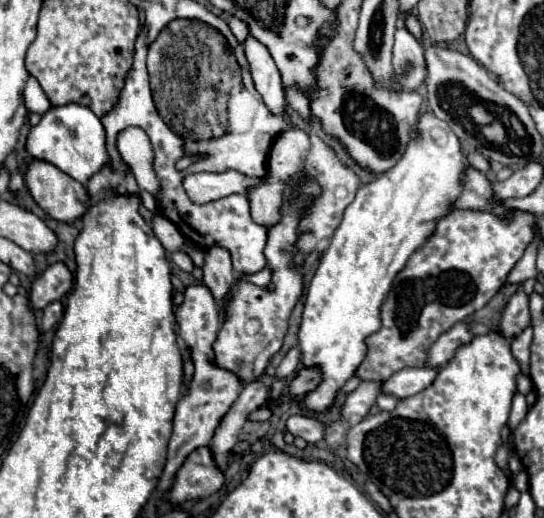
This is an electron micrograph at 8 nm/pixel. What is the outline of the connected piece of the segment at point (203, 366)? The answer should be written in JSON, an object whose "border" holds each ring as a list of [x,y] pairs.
{"border":[[[193,285],[185,291],[185,301],[175,313],[177,325],[179,325],[179,337],[183,339],[185,347],[189,349],[189,357],[193,361],[195,373],[191,383],[185,387],[181,401],[175,409],[175,421],[173,421],[173,435],[169,441],[169,455],[165,471],[159,479],[157,491],[163,495],[171,485],[175,483],[175,473],[181,469],[183,461],[201,445],[209,445],[221,417],[229,411],[229,407],[237,401],[239,391],[245,387],[245,381],[235,377],[235,373],[221,369],[215,365],[215,353],[213,343],[219,333],[219,309],[211,295],[211,291],[205,285]]]}

